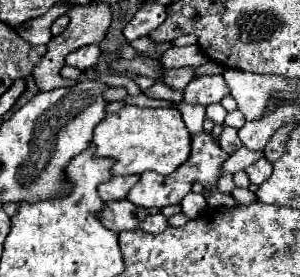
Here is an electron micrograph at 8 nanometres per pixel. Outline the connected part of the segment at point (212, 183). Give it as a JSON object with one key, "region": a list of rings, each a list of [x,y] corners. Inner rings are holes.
{"region":[[[205,130],[191,134],[191,154],[189,158],[171,174],[171,176],[159,176],[157,172],[143,172],[139,174],[139,182],[127,192],[127,200],[133,202],[139,208],[165,208],[171,204],[181,204],[181,200],[187,196],[187,192],[191,190],[191,186],[195,182],[203,184],[207,190],[206,201],[208,206],[215,210],[231,211],[239,206],[239,202],[231,196],[231,194],[223,194],[217,188],[217,180],[219,180],[219,172],[223,162],[229,158],[229,154],[225,154],[219,144],[213,140],[213,136]]]}

